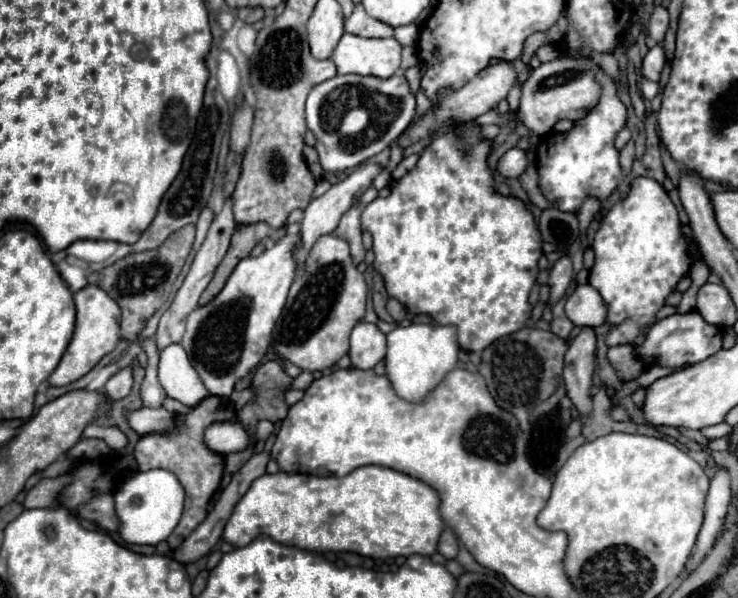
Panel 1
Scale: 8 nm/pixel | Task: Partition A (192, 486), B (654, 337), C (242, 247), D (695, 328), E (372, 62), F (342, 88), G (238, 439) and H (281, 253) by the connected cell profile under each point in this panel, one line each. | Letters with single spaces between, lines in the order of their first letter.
A
B D
C
E
F
G
H

